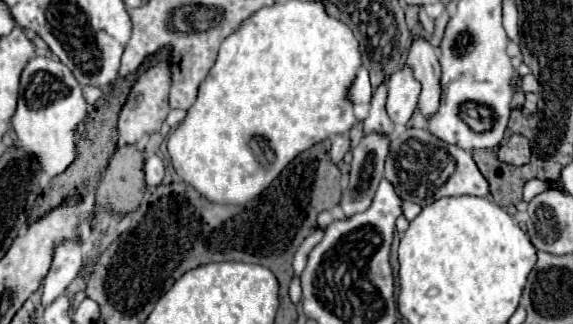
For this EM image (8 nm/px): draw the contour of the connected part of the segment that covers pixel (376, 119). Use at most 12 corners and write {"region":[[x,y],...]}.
{"region":[[387,82],[373,94],[363,134],[391,138],[395,126],[385,112]]}

